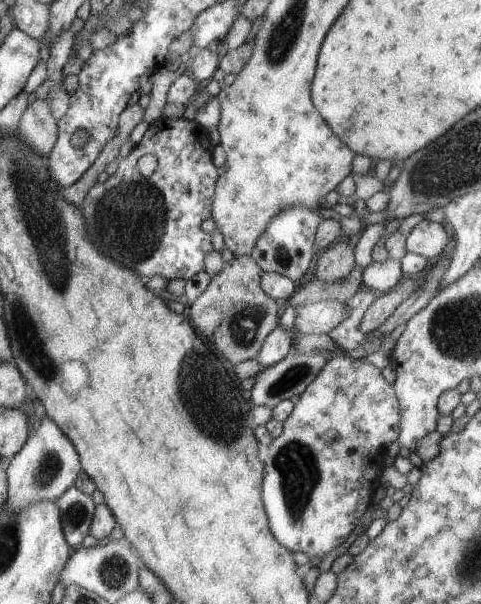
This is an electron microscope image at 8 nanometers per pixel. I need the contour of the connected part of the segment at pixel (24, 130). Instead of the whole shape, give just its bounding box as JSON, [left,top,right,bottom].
[17,98,59,158]

